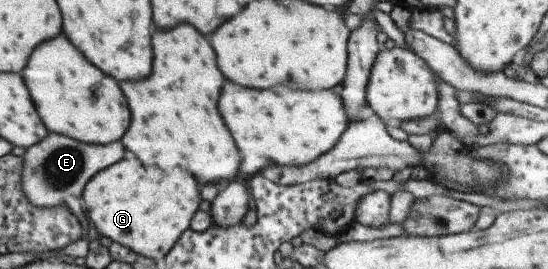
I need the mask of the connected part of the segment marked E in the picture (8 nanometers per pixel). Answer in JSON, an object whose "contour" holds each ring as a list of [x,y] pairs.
{"contour":[[[48,133],[41,141],[28,147],[22,157],[22,178],[21,184],[23,193],[27,199],[37,208],[48,208],[51,206],[67,206],[77,217],[78,220],[84,220],[82,216],[81,194],[85,184],[98,172],[107,166],[113,165],[123,157],[123,147],[121,143],[107,143],[107,145],[84,144],[83,142],[65,137],[61,134]]]}

